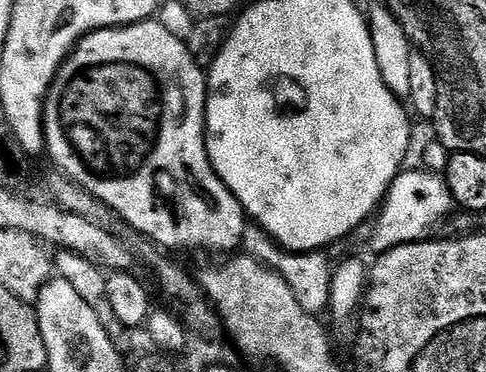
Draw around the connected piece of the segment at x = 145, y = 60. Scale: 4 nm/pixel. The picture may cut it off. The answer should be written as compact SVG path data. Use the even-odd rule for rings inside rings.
M145 21L142 23L130 23L122 27L103 27L100 31L88 32L88 34L77 43L71 55L69 55L68 59L61 65L60 71L56 74L56 80L52 82L52 88L48 90L48 97L44 101L44 146L46 148L46 155L49 155L49 157L60 166L57 168L59 168L63 174L67 175L69 179L73 179L78 185L82 185L87 189L91 195L108 208L109 212L116 214L117 211L134 230L141 231L141 233L148 238L145 240L151 241L157 248L169 249L168 247L173 247L176 251L184 251L187 247L193 247L196 251L213 251L214 254L220 255L216 257L224 257L229 253L235 252L237 248L241 246L244 238L246 216L244 214L244 206L238 201L238 197L234 197L234 193L230 193L230 189L218 177L218 173L212 168L212 162L208 156L208 146L204 140L204 114L208 108L208 80L206 78L206 71L201 64L197 63L196 58L190 53L187 42L185 42L181 36L179 39L166 24L156 22L157 21Z

